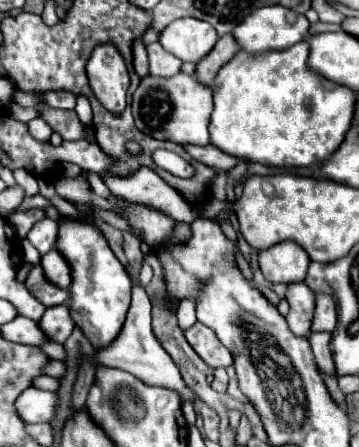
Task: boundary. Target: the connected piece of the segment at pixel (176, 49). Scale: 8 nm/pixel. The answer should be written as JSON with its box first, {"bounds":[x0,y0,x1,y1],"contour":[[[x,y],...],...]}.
{"bounds":[160,17,218,63],"contour":[[[184,17],[172,21],[160,35],[160,43],[166,51],[182,61],[198,63],[216,45],[218,35],[210,23]]]}

